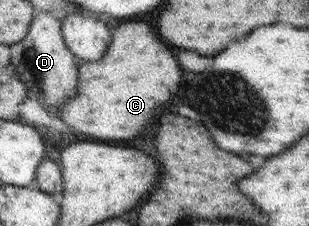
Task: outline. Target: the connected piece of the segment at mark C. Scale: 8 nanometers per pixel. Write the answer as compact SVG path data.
M124 22L114 28L102 62L81 61L78 70L78 96L71 97L60 106L57 116L72 128L74 134L84 134L86 138L96 140L128 140L148 130L158 116L156 110L170 102L180 90L178 84L182 84L182 68L174 52L144 22Z

